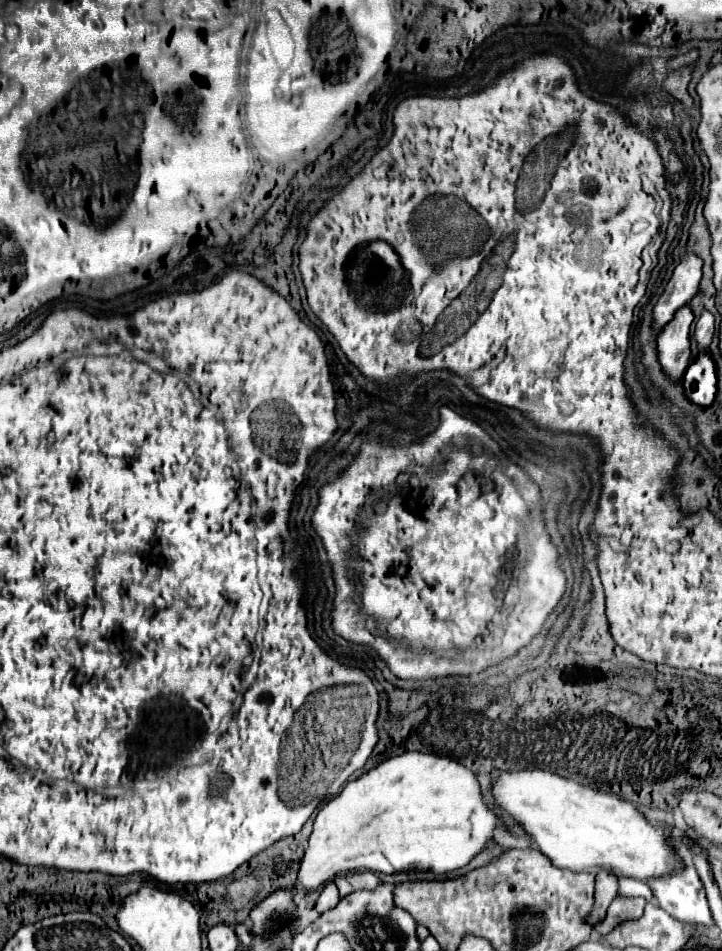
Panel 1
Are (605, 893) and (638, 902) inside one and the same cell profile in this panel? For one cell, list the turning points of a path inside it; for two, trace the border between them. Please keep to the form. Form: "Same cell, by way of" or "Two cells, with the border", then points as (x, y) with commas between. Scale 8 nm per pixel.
Two cells, with the border (593, 926), (596, 926), (598, 923), (601, 923), (606, 918), (607, 910), (609, 909), (609, 906), (612, 904), (612, 901), (616, 898), (617, 894)

